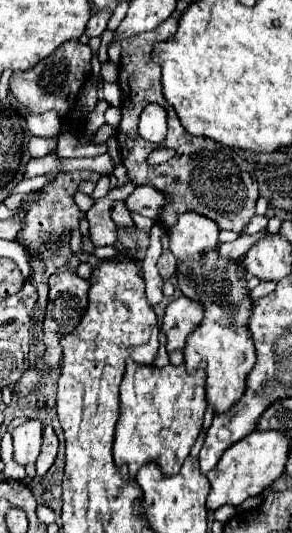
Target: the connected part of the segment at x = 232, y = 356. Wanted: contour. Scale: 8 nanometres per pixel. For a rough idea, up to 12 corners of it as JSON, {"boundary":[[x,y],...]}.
{"boundary":[[209,251],[177,263],[205,305],[185,369],[205,365],[205,399],[227,413],[255,365],[247,279]]}

